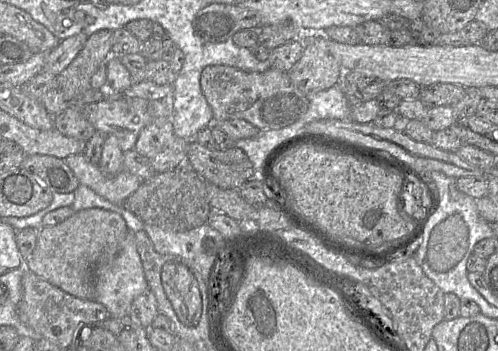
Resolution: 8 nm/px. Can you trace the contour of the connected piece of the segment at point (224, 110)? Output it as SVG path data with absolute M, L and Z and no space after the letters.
M210 65L201 72L200 86L212 109L214 121L243 119L261 131L279 130L296 123L307 112L309 106L309 95L294 86L287 72L273 68L264 72L246 72L226 65Z

